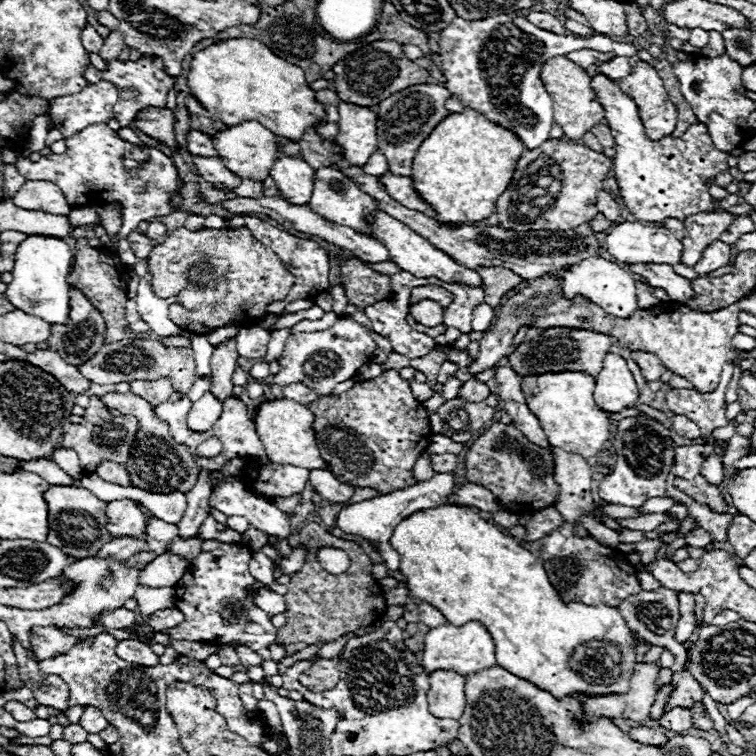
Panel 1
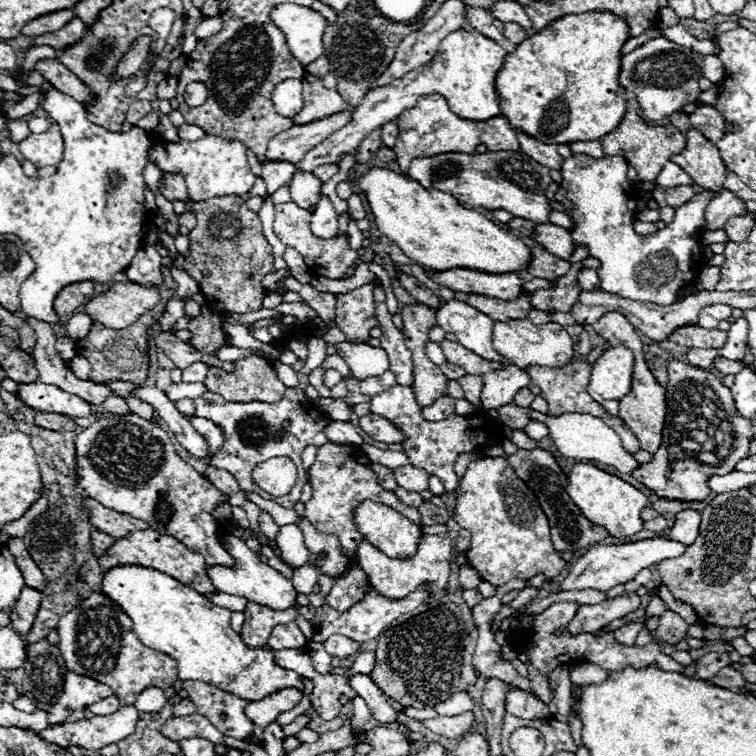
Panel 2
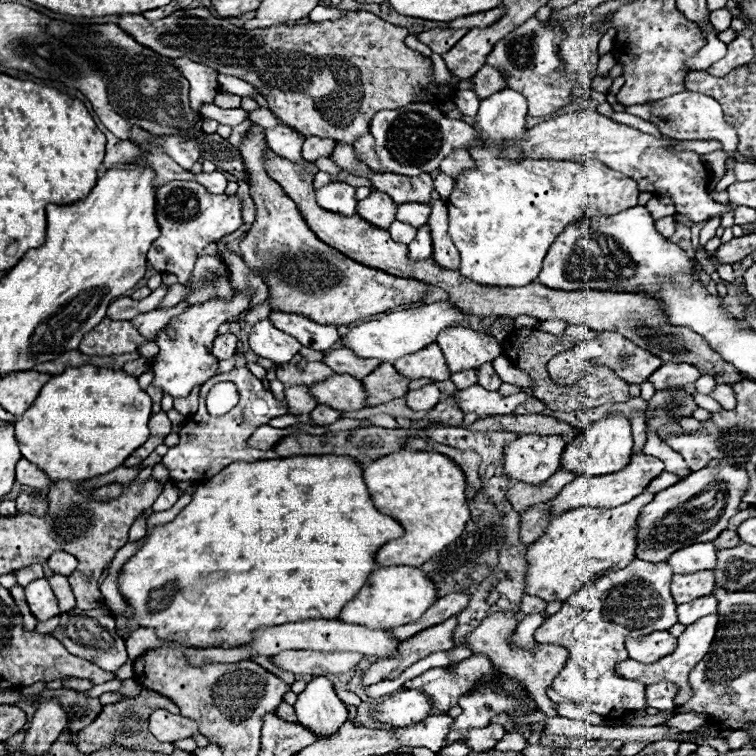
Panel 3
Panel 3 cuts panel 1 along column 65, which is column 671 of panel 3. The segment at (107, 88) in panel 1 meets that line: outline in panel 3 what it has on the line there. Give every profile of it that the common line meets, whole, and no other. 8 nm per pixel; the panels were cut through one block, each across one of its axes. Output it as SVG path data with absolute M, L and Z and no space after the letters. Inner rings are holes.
M684 90L654 104L644 106L628 106L626 112L640 116L660 128L662 134L676 138L676 140L718 140L726 152L736 150L736 132L722 120L722 108L716 100L706 94Z

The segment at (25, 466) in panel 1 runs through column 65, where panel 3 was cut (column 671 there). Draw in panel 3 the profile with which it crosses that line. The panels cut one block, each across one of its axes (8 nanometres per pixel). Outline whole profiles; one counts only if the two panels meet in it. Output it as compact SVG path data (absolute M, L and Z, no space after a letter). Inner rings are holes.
M662 472L660 476L656 476L656 478L650 482L648 490L652 490L652 492L660 492L660 490L668 488L670 484L676 484L678 480L680 480L680 476L678 476L678 474L672 474L672 472Z

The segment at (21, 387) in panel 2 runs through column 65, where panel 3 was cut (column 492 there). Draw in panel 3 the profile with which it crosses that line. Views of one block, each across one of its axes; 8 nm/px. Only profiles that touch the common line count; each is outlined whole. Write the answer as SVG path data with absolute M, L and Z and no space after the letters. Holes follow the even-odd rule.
M478 384L458 390L458 406L464 412L476 412L478 416L498 416L498 414L510 414L516 410L516 406L524 404L530 396L526 392L514 394L514 396L502 396L498 392L490 392Z

